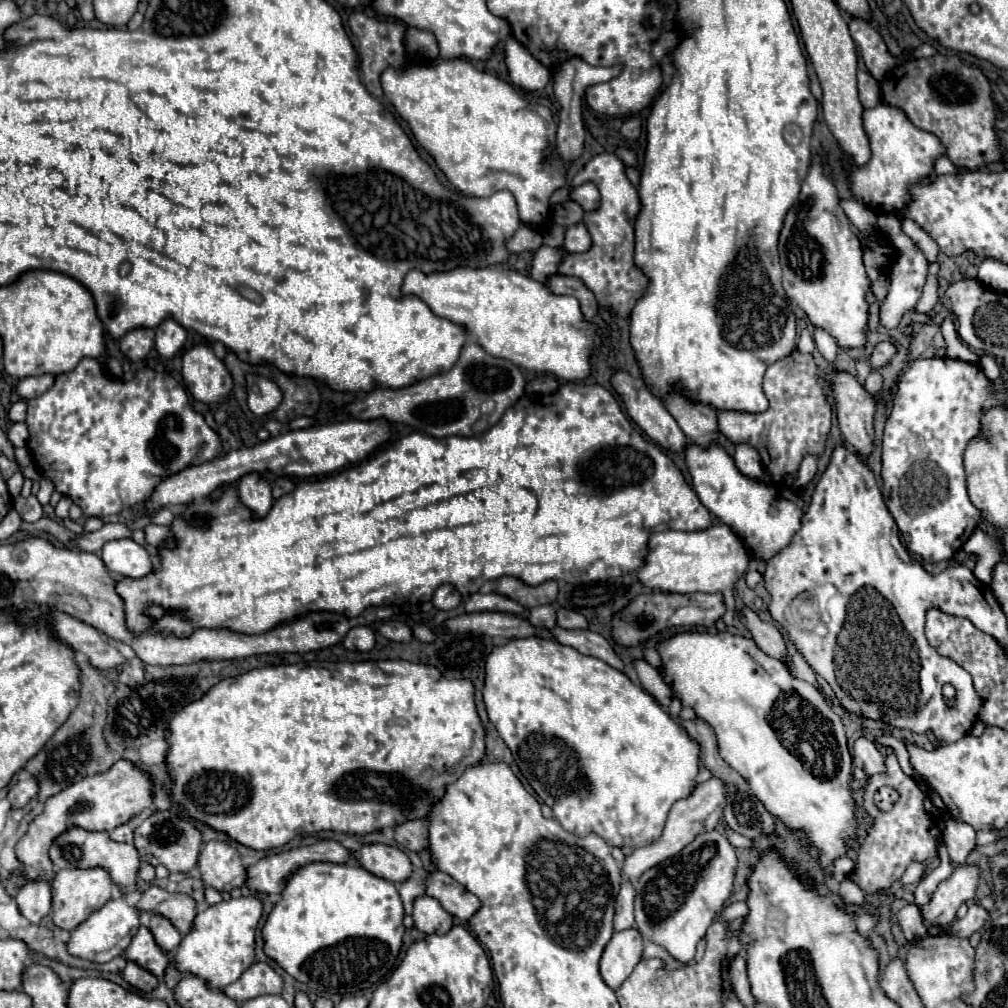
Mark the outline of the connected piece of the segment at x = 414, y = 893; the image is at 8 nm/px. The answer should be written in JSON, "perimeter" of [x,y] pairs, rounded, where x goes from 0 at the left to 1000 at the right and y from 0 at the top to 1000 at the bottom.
{"perimeter":[[[413,866],[413,870],[397,876],[397,878],[395,878],[395,884],[397,884],[397,890],[399,890],[399,894],[401,894],[401,900],[403,900],[405,906],[407,906],[409,892],[423,888],[423,866]]]}

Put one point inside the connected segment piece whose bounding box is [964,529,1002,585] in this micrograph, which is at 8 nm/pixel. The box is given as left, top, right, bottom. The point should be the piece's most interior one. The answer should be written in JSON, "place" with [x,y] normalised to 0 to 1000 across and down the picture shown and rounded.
{"place":[980,546]}

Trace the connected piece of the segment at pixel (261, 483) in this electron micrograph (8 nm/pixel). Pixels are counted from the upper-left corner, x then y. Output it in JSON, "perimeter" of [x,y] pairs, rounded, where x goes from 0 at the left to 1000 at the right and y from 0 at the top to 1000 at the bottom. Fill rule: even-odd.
{"perimeter":[[[248,469],[236,477],[236,491],[240,501],[248,505],[250,513],[260,515],[270,503],[270,481],[256,469]]]}

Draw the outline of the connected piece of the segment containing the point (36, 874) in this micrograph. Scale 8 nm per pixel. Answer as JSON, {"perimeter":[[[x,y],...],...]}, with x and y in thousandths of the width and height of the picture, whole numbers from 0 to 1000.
{"perimeter":[[[119,753],[107,765],[95,767],[91,771],[83,771],[81,775],[65,781],[62,787],[50,791],[46,795],[46,803],[38,809],[28,822],[28,840],[18,842],[18,852],[24,858],[24,870],[20,870],[18,878],[24,878],[28,870],[32,872],[52,872],[52,854],[48,850],[48,842],[52,834],[63,826],[67,820],[77,818],[87,824],[111,824],[117,818],[127,816],[143,803],[147,803],[153,795],[153,783],[149,767],[137,763],[131,755]]]}

